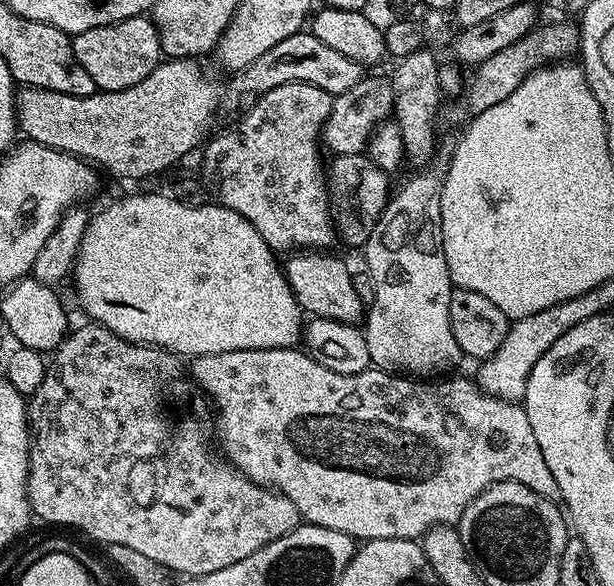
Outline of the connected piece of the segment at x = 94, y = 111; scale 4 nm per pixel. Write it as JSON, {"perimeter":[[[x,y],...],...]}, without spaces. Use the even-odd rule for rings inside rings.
{"perimeter":[[[168,58],[167,60],[161,61],[160,65],[154,68],[154,72],[150,72],[150,76],[146,76],[146,80],[142,80],[130,88],[102,90],[90,96],[70,96],[66,92],[54,92],[53,90],[34,88],[33,86],[25,86],[17,89],[16,123],[19,133],[25,139],[37,142],[38,144],[46,144],[55,150],[72,154],[75,158],[82,158],[89,164],[95,164],[101,171],[109,170],[110,173],[117,174],[120,178],[152,178],[155,174],[160,174],[163,170],[170,169],[179,158],[186,157],[196,145],[199,147],[209,137],[208,129],[211,128],[212,121],[216,118],[216,106],[218,110],[218,86],[216,90],[211,76],[199,66],[200,64],[194,58]]]}

